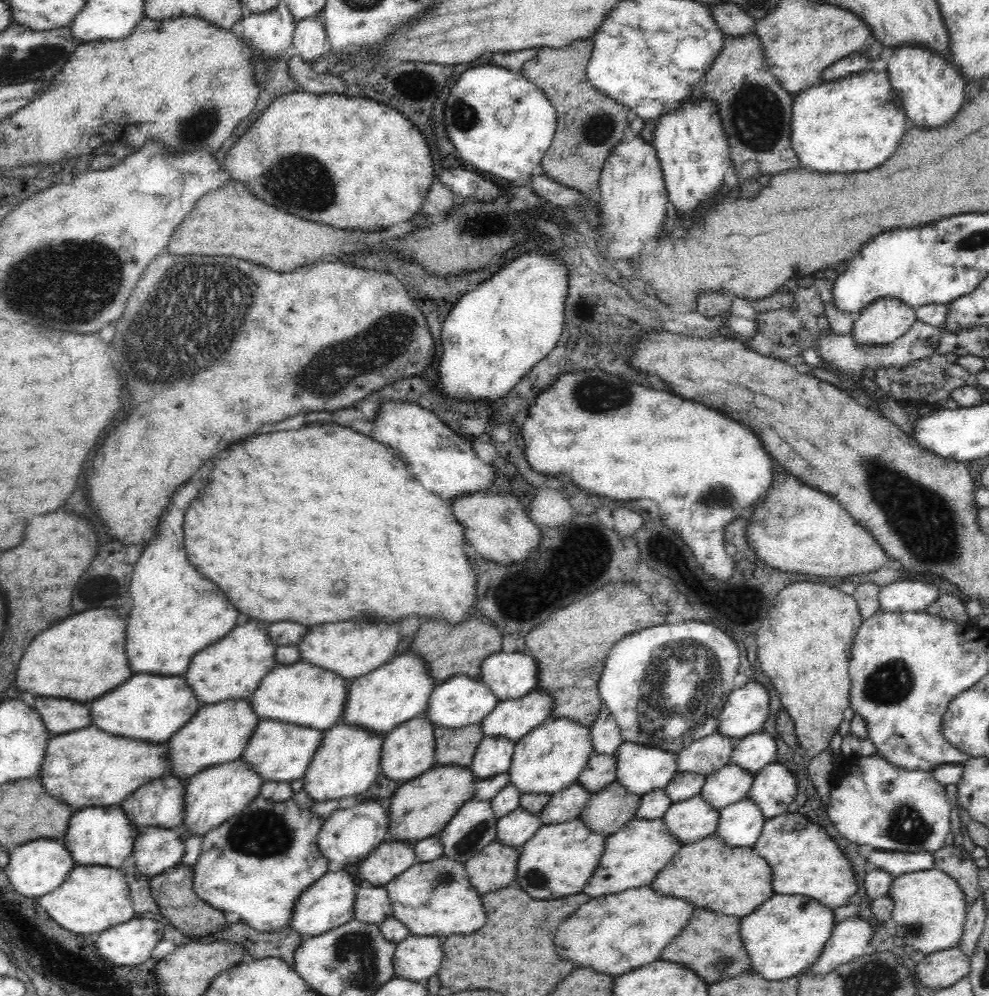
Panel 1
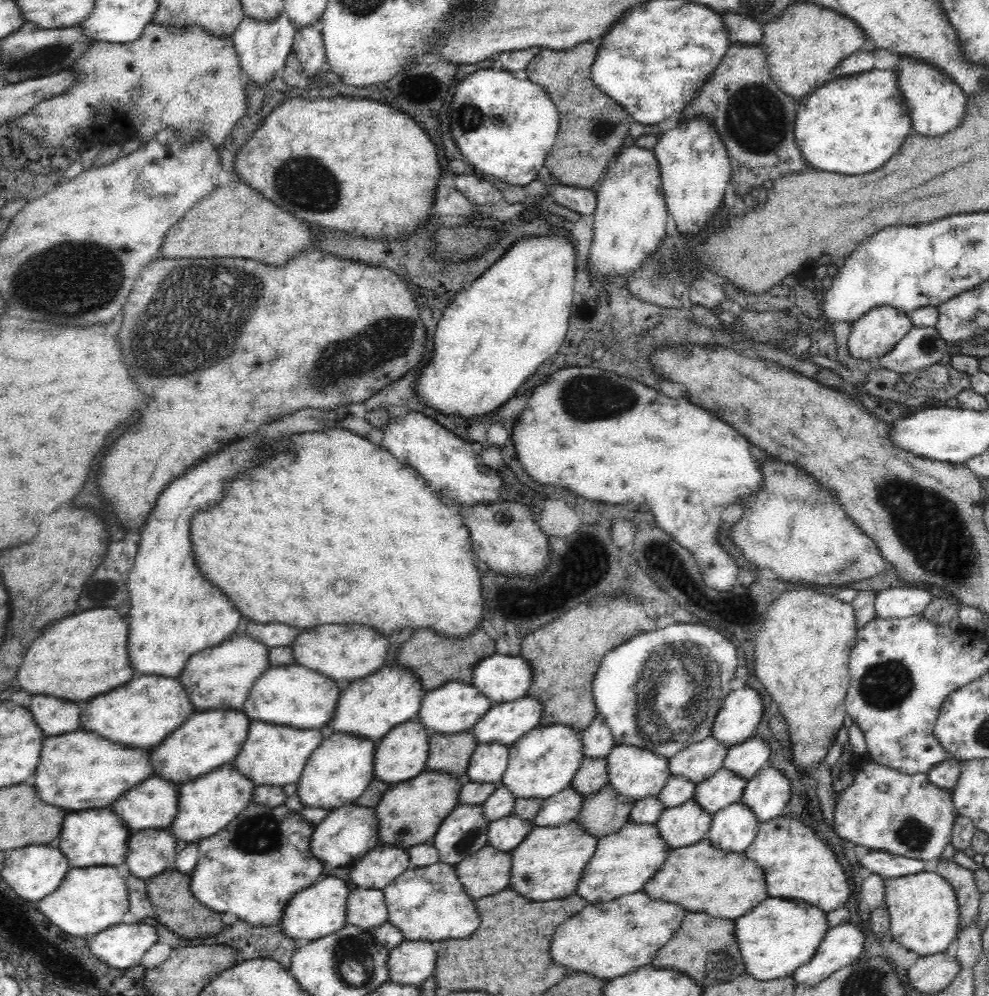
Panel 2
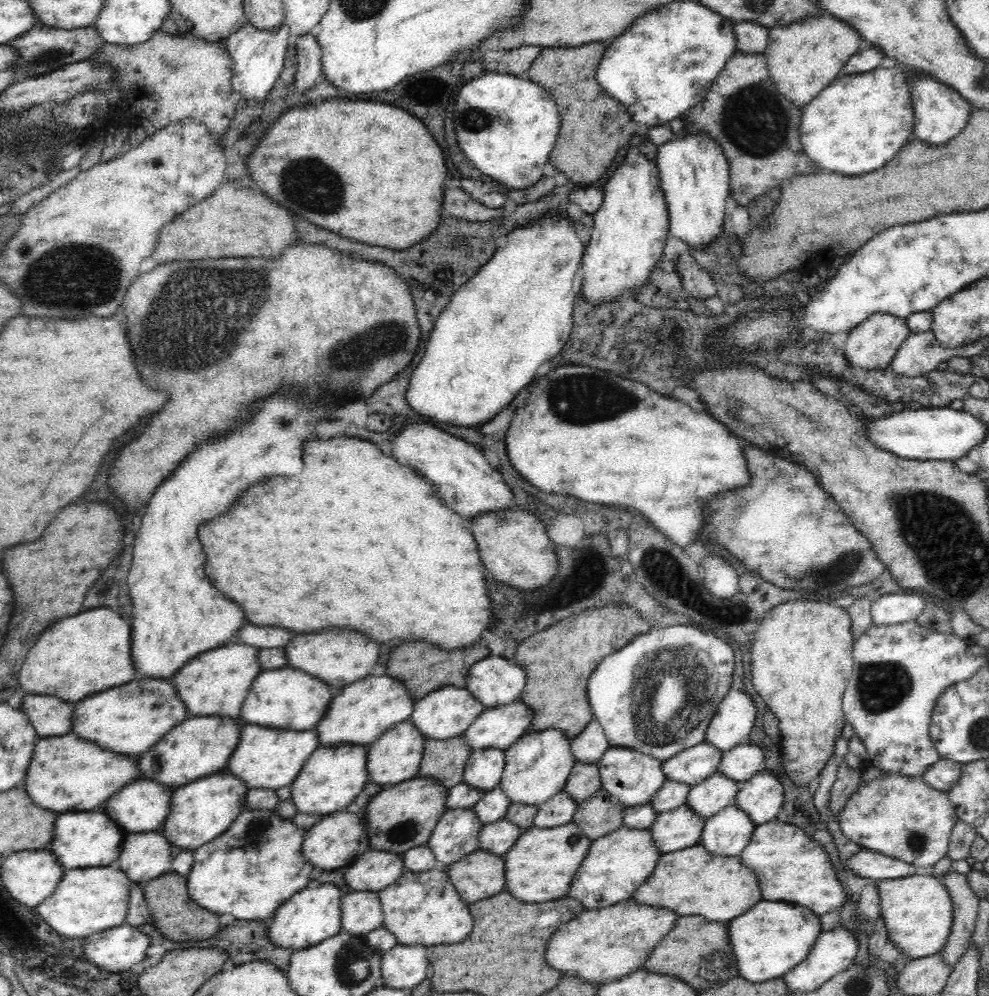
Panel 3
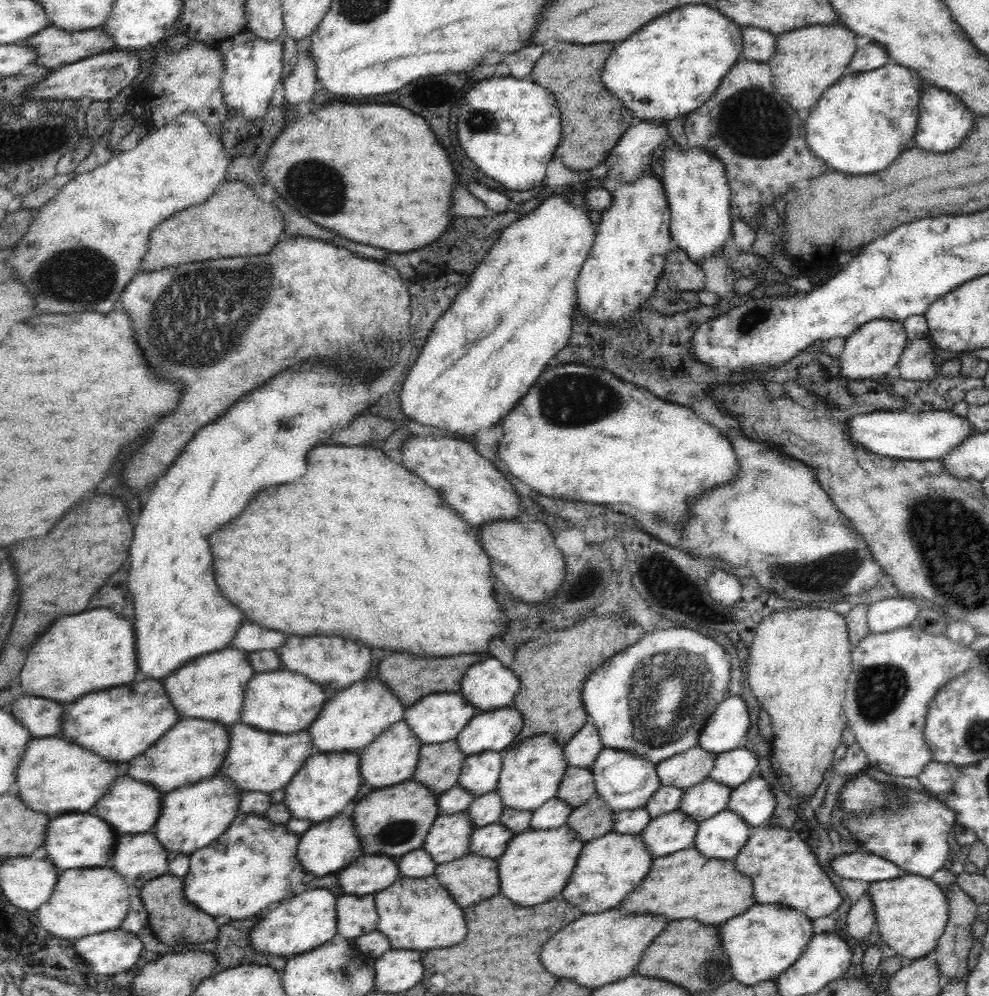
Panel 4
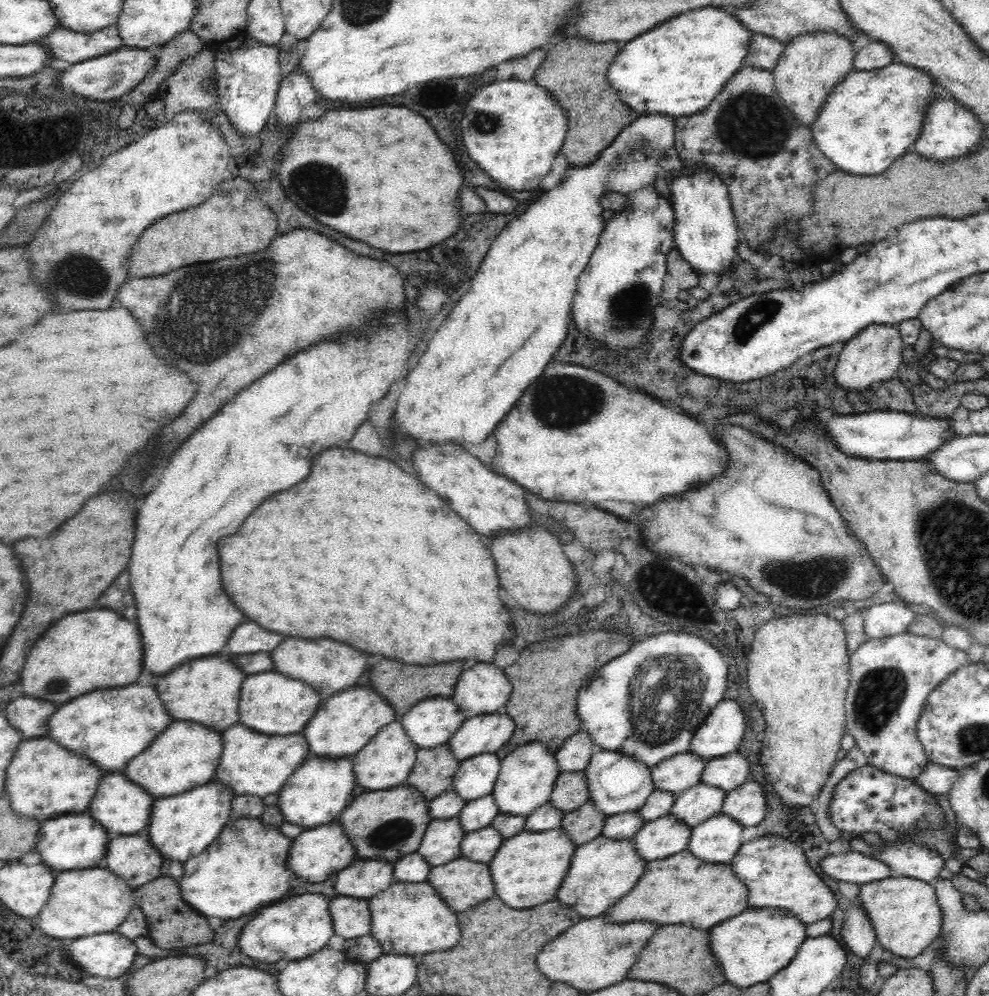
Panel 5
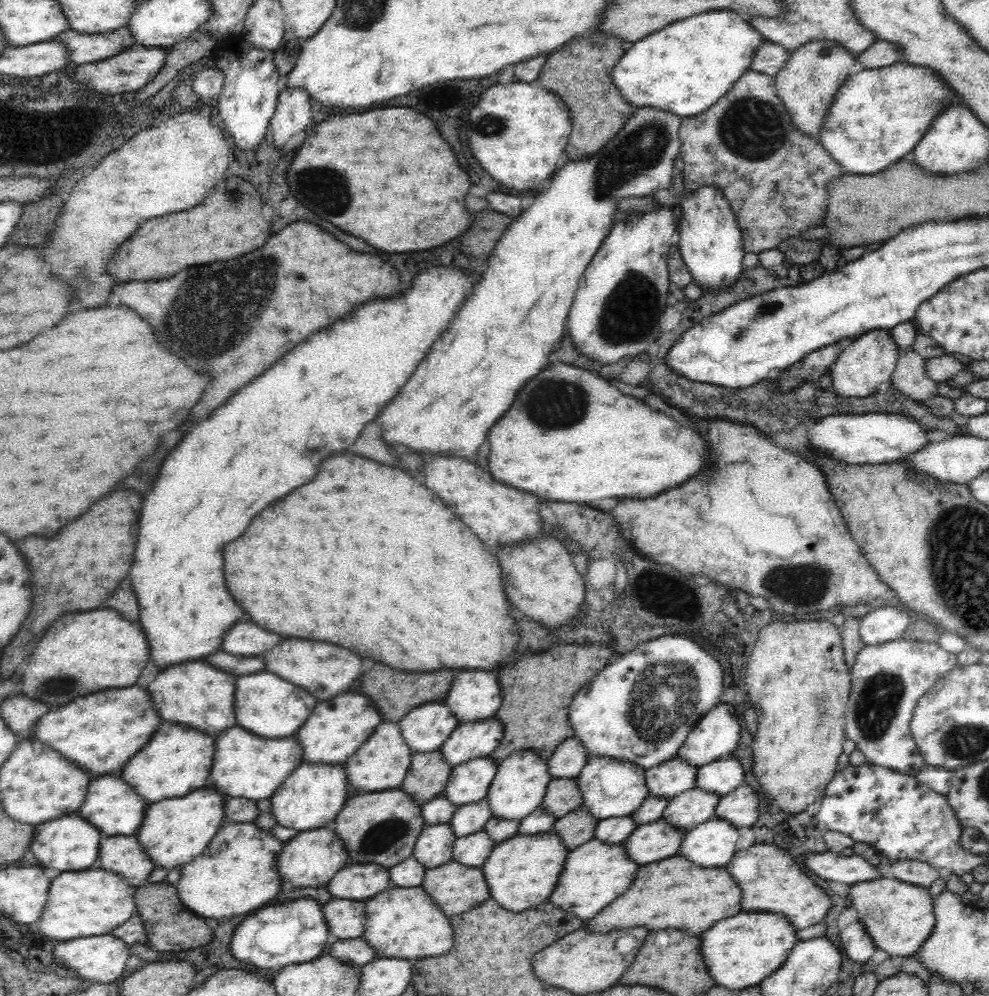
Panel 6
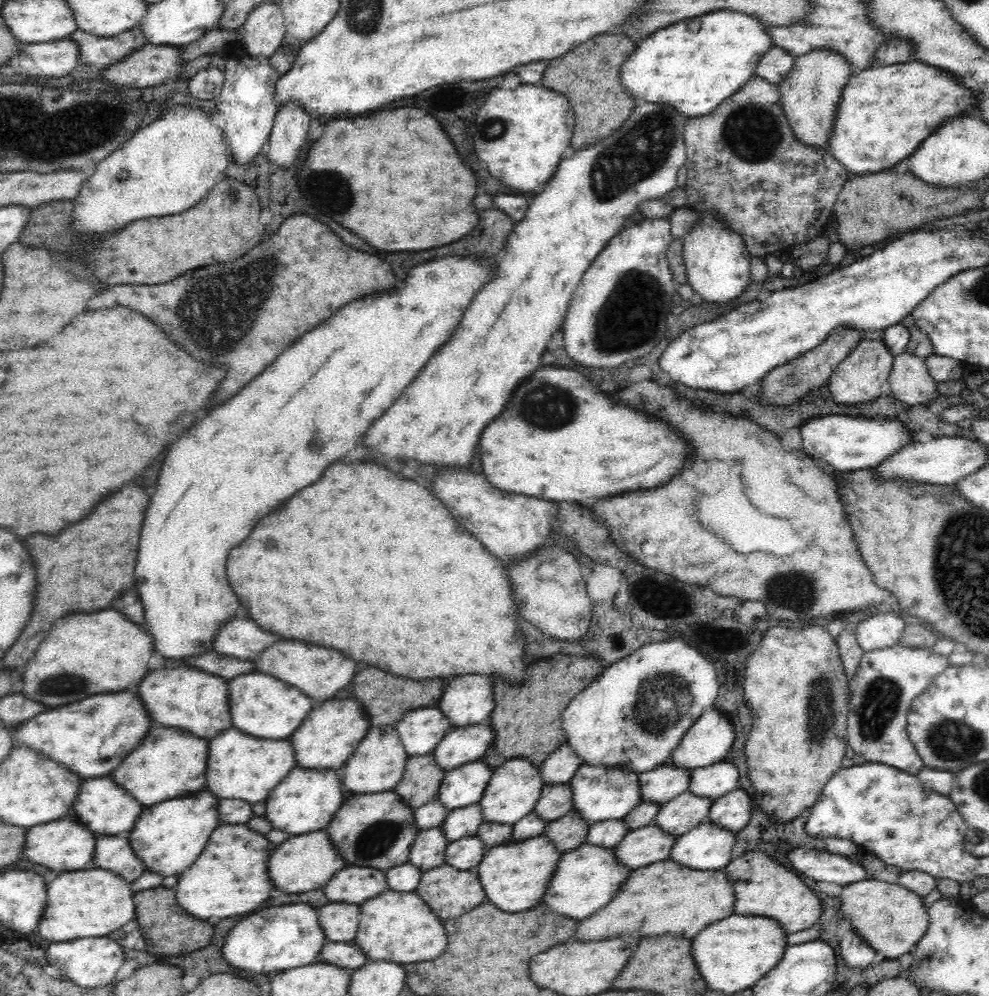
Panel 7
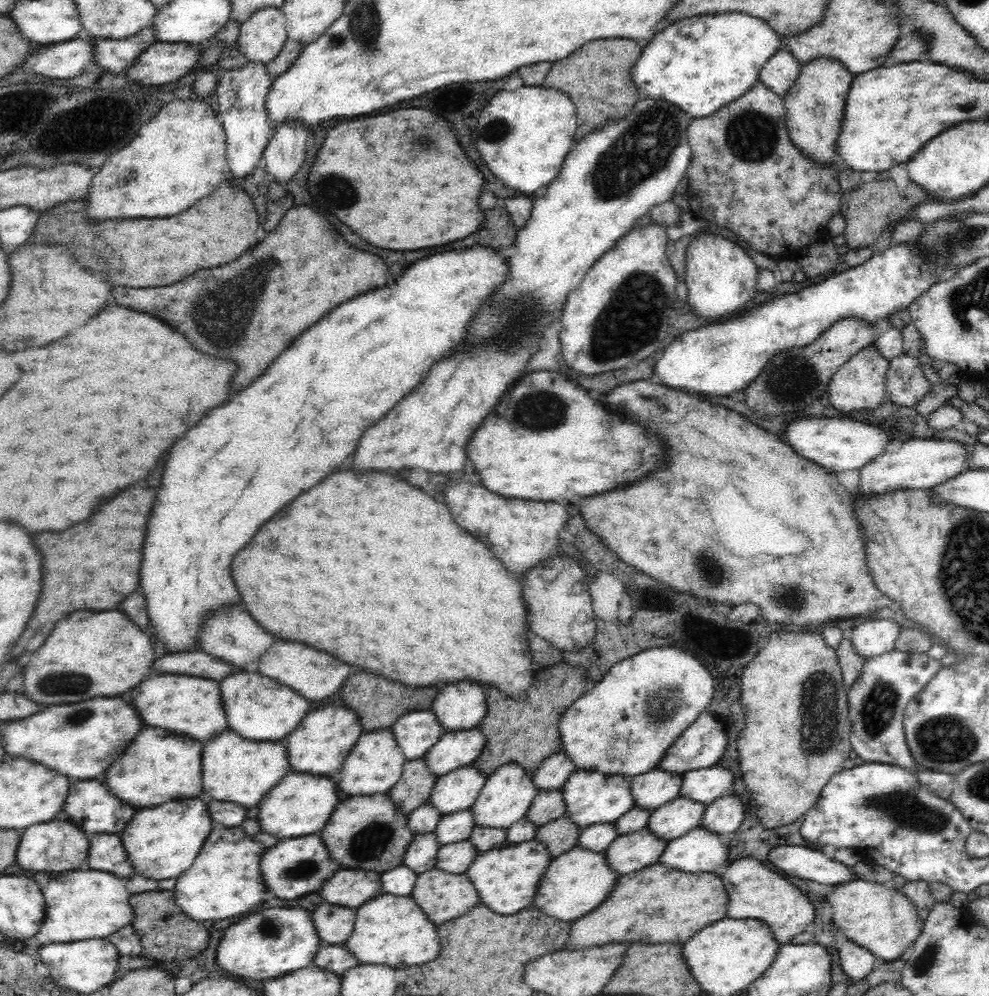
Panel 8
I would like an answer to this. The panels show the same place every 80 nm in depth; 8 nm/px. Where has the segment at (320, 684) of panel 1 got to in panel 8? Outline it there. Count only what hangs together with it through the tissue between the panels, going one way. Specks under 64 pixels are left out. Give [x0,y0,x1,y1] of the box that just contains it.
[218,670,310,742]

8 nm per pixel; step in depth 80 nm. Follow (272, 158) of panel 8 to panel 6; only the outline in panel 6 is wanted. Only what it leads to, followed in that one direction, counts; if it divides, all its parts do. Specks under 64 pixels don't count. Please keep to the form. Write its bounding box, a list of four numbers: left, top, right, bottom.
[271,89,315,148]

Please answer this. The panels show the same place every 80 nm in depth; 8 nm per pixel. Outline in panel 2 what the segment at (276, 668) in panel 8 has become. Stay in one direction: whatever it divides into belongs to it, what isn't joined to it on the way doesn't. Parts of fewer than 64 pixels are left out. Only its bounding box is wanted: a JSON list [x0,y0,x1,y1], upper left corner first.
[290,624,388,690]

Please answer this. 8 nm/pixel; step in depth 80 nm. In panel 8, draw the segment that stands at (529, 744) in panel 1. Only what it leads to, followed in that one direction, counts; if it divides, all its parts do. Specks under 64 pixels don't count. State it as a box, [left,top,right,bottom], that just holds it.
[470,764,537,828]

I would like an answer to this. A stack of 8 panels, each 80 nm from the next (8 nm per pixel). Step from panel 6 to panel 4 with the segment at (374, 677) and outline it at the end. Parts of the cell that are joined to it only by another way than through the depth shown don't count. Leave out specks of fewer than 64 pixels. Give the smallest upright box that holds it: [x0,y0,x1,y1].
[376,652,484,710]

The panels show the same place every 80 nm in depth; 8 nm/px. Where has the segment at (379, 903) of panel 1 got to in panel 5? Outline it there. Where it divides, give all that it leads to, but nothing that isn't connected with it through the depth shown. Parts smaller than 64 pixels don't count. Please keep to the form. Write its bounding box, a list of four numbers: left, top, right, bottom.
[328,895,370,939]

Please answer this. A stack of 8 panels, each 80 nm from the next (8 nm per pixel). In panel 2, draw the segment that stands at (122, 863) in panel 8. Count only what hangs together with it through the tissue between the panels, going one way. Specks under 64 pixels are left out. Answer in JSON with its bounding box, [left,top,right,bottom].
[124,829,176,881]

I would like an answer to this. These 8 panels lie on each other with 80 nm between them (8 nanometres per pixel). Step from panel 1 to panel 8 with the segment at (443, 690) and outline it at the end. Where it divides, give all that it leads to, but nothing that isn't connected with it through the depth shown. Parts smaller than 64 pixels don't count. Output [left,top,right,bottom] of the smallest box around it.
[390,709,444,760]

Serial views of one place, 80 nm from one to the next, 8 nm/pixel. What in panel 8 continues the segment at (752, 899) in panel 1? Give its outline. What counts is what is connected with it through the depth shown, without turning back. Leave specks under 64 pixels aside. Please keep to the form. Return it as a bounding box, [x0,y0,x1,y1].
[563,863,728,951]

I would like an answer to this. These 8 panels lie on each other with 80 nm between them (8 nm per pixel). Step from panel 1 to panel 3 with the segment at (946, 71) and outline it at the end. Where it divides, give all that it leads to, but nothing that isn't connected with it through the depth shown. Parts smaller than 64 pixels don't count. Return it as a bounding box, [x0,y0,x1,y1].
[909,73,970,144]

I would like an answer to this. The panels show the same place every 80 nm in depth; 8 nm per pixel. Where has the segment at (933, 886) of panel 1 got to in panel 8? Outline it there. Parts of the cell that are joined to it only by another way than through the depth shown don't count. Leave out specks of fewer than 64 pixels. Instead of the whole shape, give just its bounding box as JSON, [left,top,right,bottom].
[824,878,923,961]

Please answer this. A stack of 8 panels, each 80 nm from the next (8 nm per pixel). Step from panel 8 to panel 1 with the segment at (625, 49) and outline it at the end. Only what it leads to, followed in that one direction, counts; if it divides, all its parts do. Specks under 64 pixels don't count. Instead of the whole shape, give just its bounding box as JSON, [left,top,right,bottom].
[520,40,633,194]

